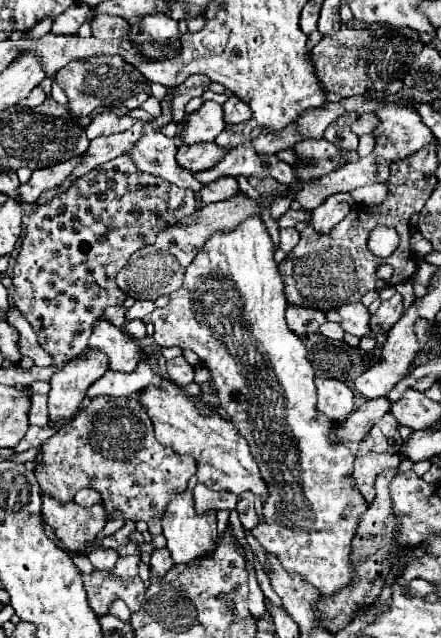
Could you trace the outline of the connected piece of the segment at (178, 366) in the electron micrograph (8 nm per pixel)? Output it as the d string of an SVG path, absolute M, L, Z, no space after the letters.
M184 356L168 360L166 362L166 372L180 386L188 386L188 384L194 382L194 368L184 360Z

